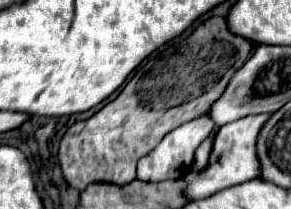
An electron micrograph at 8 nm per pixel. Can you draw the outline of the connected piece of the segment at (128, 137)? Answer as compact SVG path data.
M210 16L194 26L192 34L184 40L184 46L170 58L158 58L152 68L144 70L144 74L134 76L126 82L122 92L108 102L102 110L98 110L88 120L74 122L60 140L58 148L58 164L66 182L76 188L84 190L90 182L112 182L112 184L128 184L136 178L136 162L138 158L146 156L156 148L164 134L174 130L186 120L202 116L208 112L210 104L222 94L222 86L226 86L228 70L236 70L244 64L244 60L252 52L252 42L246 38L234 36L226 30L226 22L222 16Z

